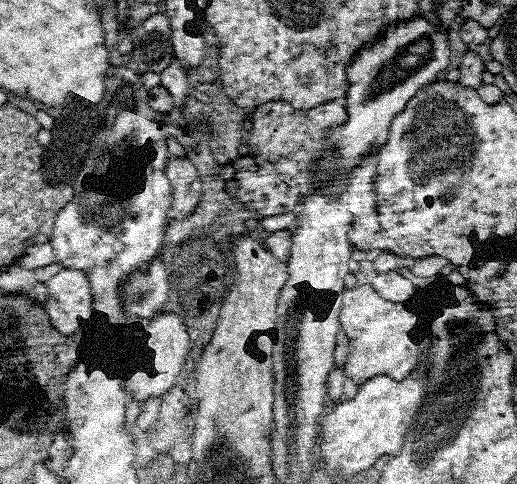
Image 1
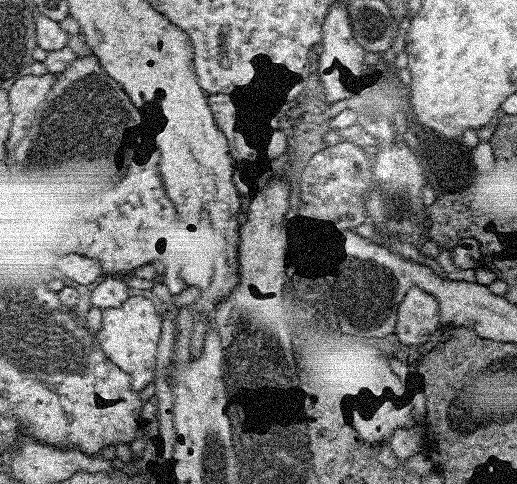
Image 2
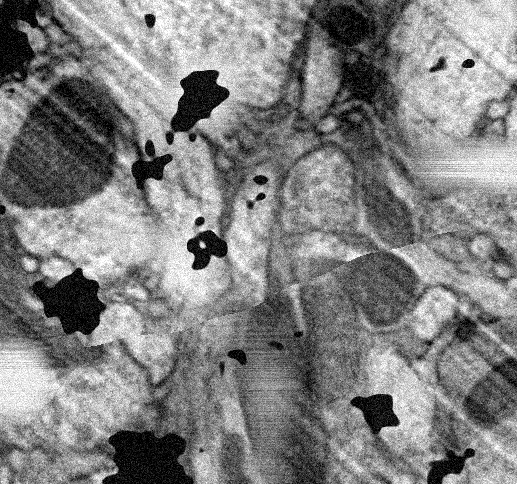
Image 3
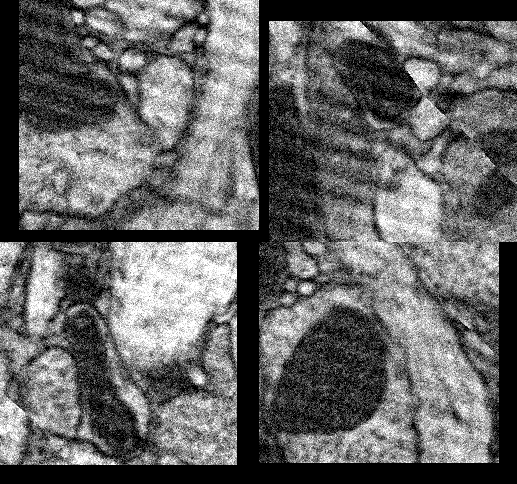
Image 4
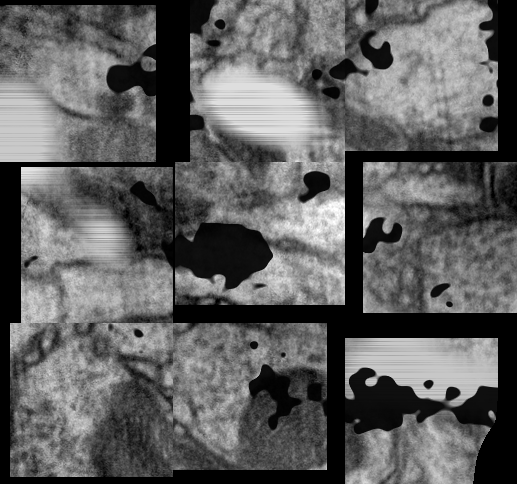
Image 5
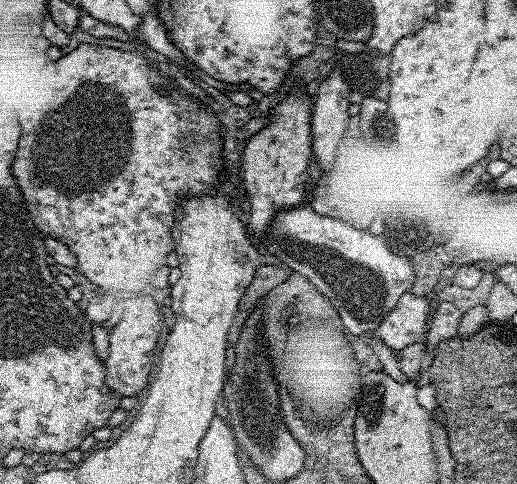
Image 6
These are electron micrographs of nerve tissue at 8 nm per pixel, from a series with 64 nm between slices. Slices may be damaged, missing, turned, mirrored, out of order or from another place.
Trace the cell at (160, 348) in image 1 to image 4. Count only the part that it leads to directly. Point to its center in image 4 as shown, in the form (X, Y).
(408, 205)

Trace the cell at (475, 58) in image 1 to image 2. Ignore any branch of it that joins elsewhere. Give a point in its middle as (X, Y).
(50, 38)

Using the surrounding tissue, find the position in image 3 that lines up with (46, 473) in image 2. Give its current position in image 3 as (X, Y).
(64, 467)

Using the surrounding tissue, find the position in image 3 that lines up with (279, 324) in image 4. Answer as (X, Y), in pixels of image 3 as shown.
(9, 97)

